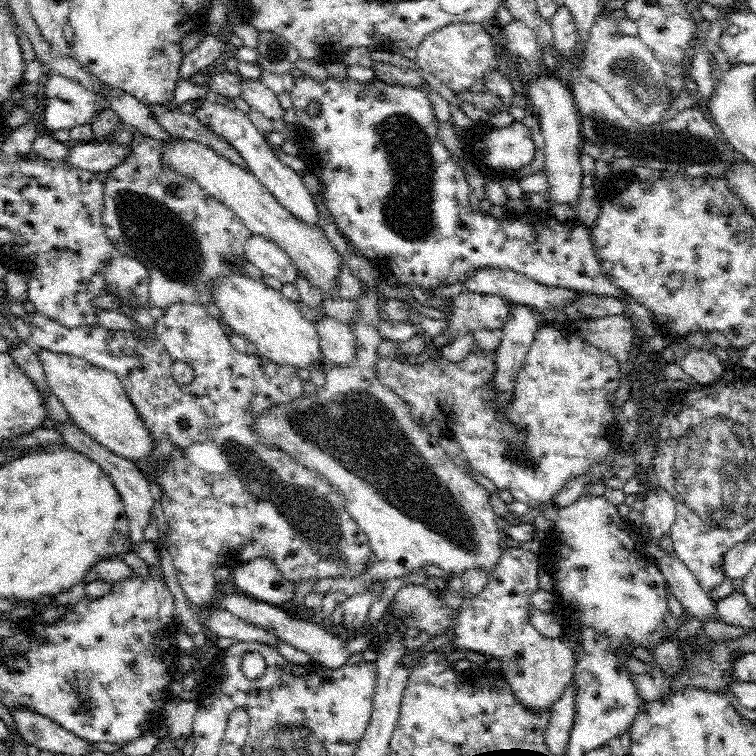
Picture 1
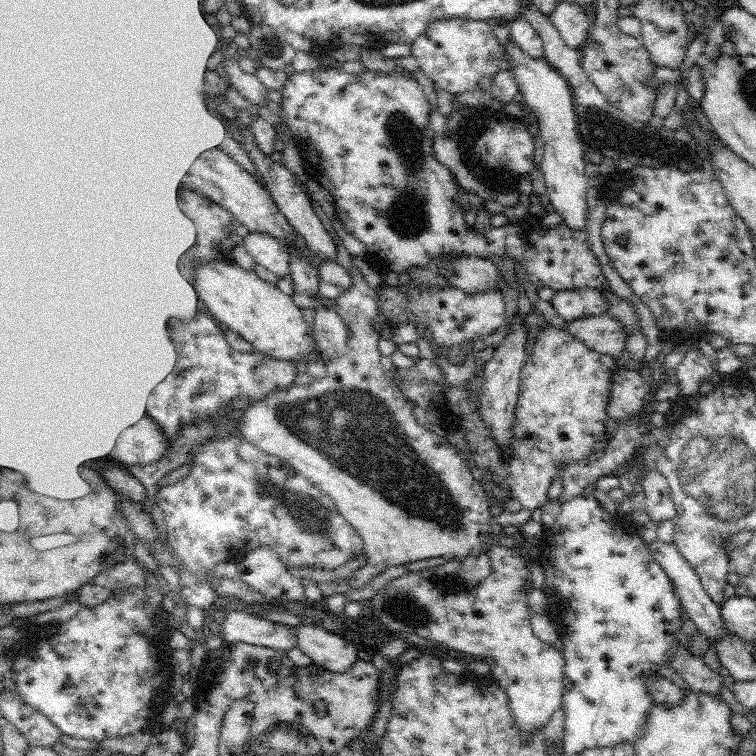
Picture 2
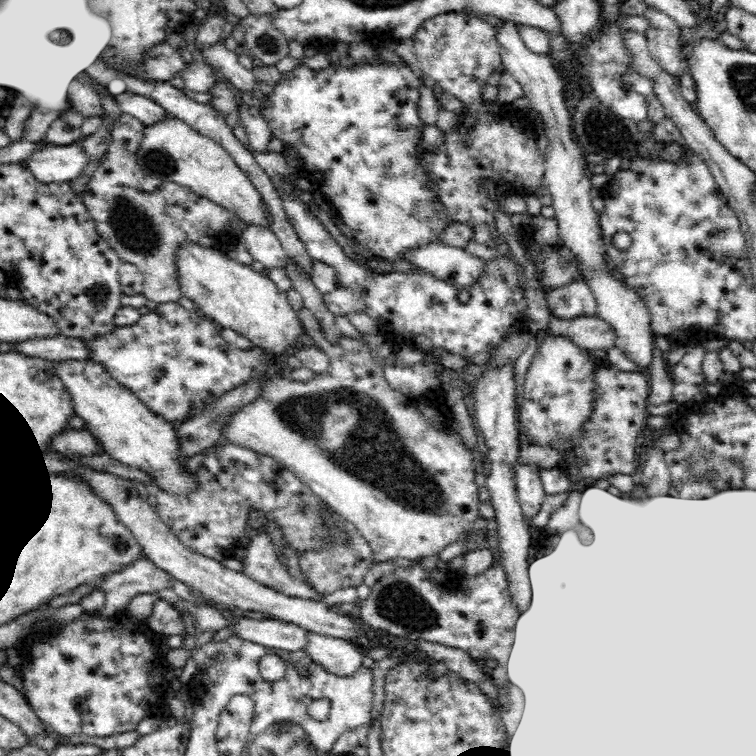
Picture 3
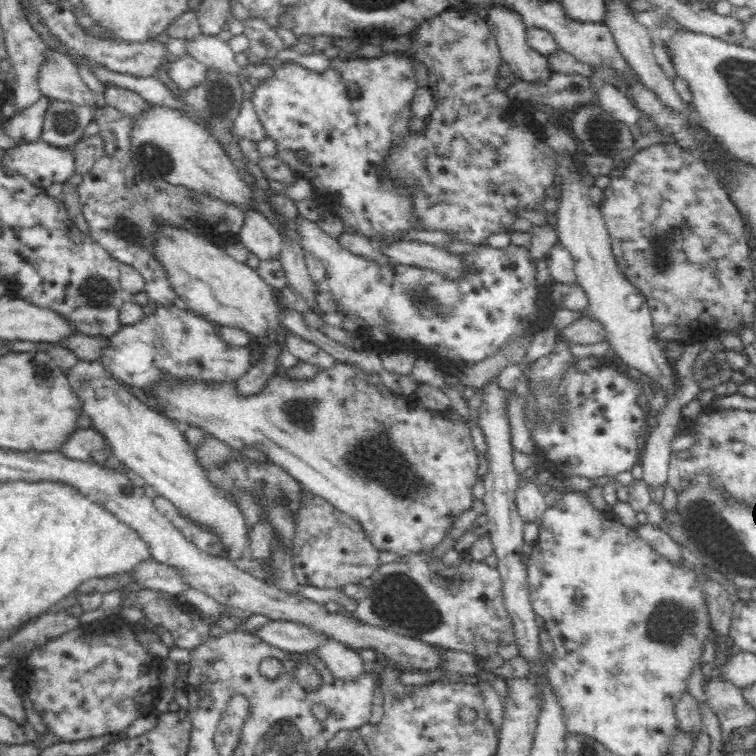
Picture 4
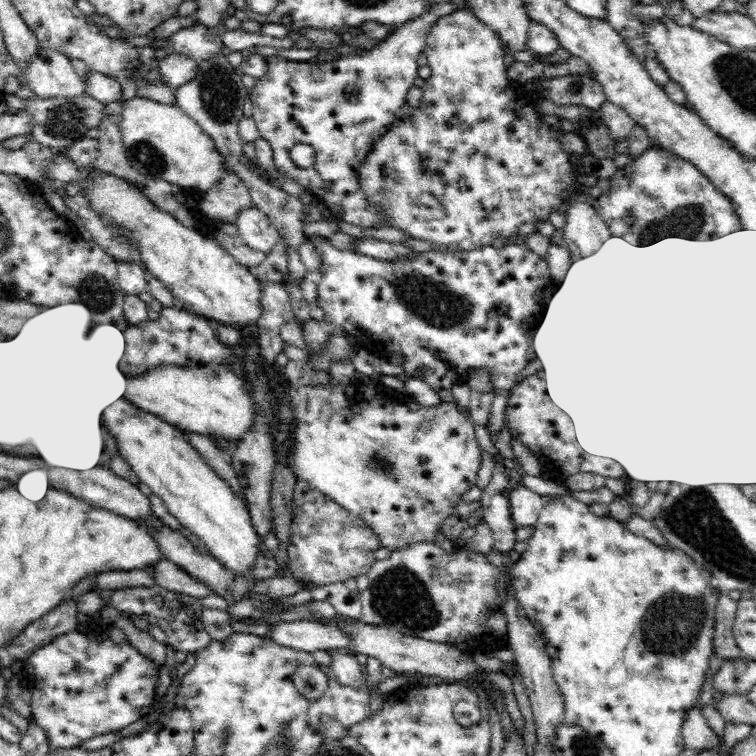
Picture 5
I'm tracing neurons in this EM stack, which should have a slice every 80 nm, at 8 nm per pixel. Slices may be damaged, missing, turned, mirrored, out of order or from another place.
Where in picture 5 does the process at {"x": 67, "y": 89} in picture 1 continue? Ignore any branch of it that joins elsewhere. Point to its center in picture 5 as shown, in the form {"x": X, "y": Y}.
{"x": 0, "y": 128}

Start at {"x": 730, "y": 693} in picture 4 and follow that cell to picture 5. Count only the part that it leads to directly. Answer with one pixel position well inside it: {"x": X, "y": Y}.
{"x": 736, "y": 708}

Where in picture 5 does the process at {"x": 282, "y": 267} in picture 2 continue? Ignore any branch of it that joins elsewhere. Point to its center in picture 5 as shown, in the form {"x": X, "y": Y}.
{"x": 254, "y": 227}

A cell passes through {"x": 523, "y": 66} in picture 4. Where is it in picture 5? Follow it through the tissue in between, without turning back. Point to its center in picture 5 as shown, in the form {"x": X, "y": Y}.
{"x": 497, "y": 1}

